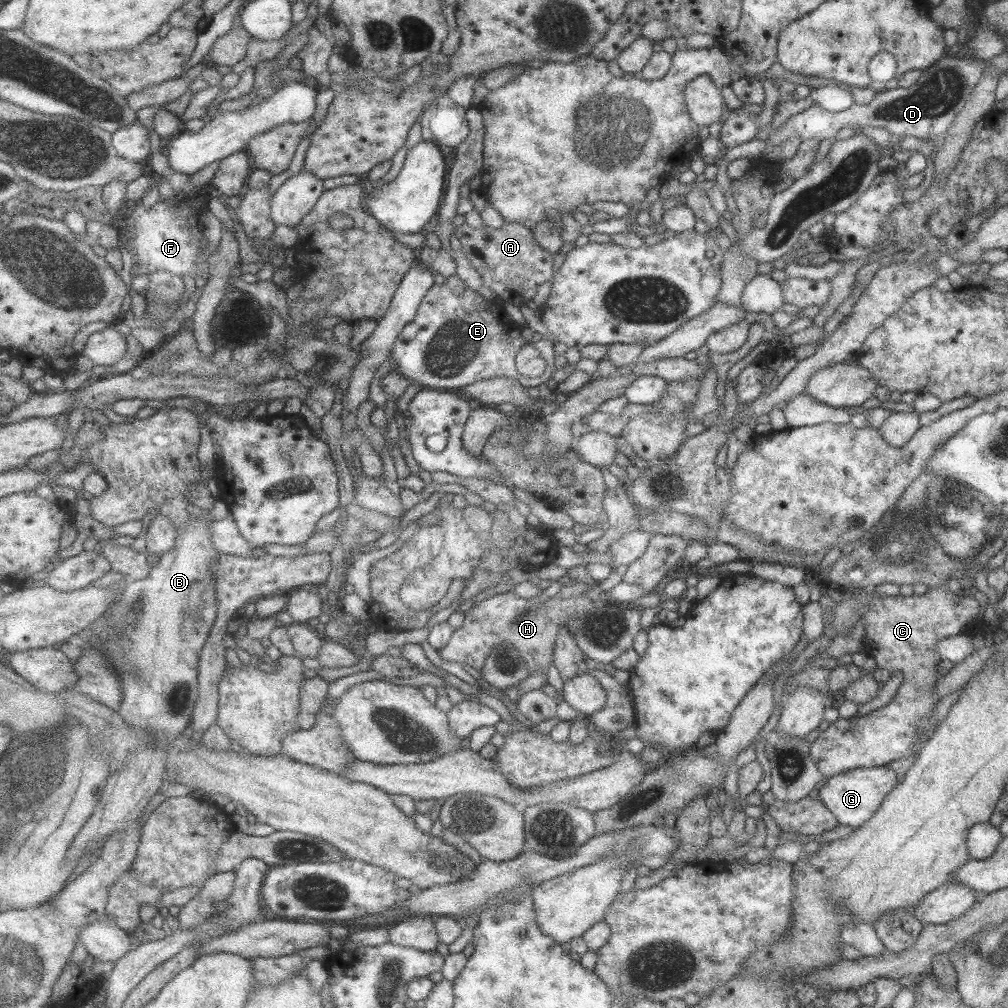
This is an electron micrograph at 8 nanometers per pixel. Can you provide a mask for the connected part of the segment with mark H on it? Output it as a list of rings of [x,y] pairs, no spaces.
[[[512,591],[501,592],[477,602],[464,613],[461,626],[457,627],[450,639],[437,650],[439,659],[445,662],[465,663],[480,670],[493,647],[508,642],[514,646],[529,675],[534,672],[547,673],[553,663],[553,649],[558,629],[561,626],[575,641],[577,648],[590,660],[603,663],[606,667],[622,652],[631,648],[635,634],[643,628],[639,625],[642,609],[634,603],[611,603],[605,595],[593,601],[585,594],[575,598],[539,598],[524,600]]]

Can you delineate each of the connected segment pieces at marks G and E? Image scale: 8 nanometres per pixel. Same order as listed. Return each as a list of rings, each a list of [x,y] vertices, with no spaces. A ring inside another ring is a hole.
[[[888,766],[854,768],[824,780],[824,785],[815,792],[815,795],[821,804],[827,808],[827,811],[837,819],[838,824],[845,824],[845,826],[854,829],[856,826],[863,824],[881,806],[881,800],[884,800],[886,794],[897,783],[896,772]]]
[[[455,273],[446,277],[442,284],[433,283],[425,296],[422,296],[418,304],[413,321],[410,321],[395,339],[393,350],[391,350],[391,362],[393,370],[403,377],[408,377],[415,384],[423,388],[438,390],[460,390],[474,382],[487,380],[489,378],[510,378],[519,382],[525,388],[537,386],[546,382],[549,378],[556,376],[553,365],[553,343],[549,339],[539,339],[532,343],[534,348],[540,352],[540,356],[546,361],[544,373],[537,377],[527,378],[519,375],[515,370],[514,358],[519,348],[523,348],[526,342],[521,338],[522,327],[517,322],[509,320],[503,303],[493,297],[483,298],[477,291],[467,287],[463,280]]]

